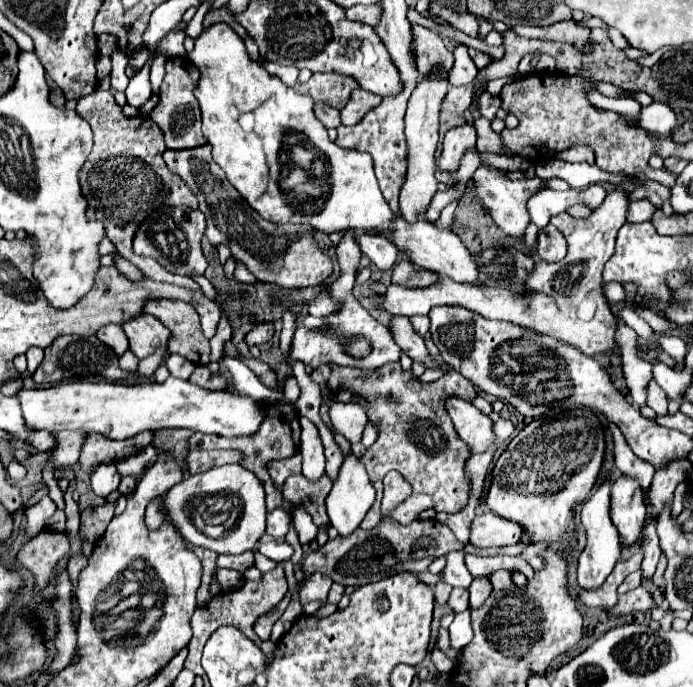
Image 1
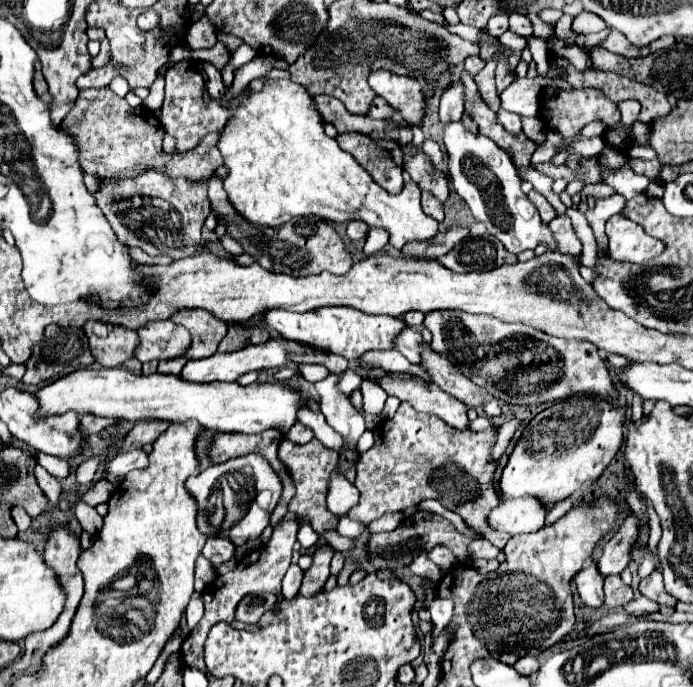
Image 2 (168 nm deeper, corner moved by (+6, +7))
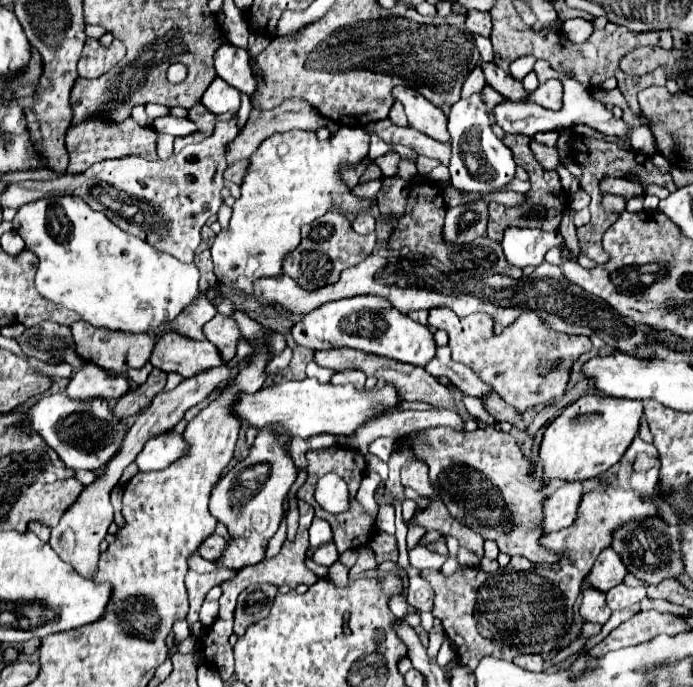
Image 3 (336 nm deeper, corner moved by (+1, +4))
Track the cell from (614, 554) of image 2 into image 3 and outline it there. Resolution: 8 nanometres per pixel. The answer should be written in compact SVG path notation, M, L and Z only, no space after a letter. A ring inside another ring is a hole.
M606 548L598 560L594 562L592 570L586 576L586 584L594 590L600 592L608 592L610 588L614 588L616 584L620 584L626 576L626 566L622 564L622 560L618 560L618 556L614 556L612 548Z

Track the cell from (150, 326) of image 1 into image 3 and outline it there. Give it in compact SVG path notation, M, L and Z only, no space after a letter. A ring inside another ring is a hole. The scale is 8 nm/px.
M170 332L156 342L150 364L164 372L176 372L182 378L190 378L226 362L212 342L198 342L182 334Z

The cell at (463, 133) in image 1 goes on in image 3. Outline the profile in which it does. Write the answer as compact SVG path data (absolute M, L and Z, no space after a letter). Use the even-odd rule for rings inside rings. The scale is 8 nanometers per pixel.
M476 66L476 68L470 72L470 76L466 78L466 82L464 82L462 98L472 96L474 92L480 92L484 86L486 86L486 82L484 82L484 72L482 72L482 68L480 68L480 66Z

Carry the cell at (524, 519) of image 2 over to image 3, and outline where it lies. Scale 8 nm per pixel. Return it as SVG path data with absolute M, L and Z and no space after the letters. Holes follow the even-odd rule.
M568 482L546 498L544 520L542 520L542 528L546 534L554 530L562 530L576 520L582 494L584 494L584 486L580 482Z

